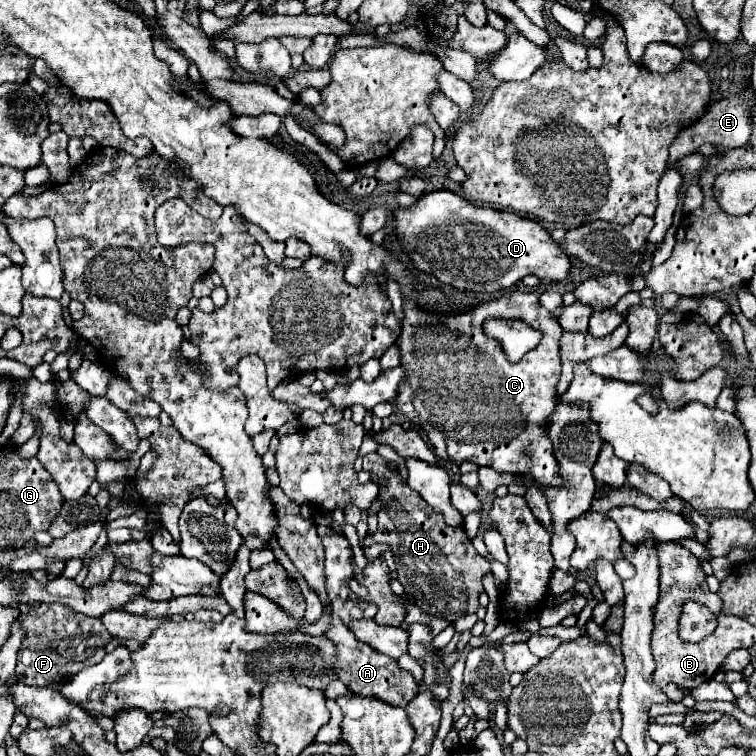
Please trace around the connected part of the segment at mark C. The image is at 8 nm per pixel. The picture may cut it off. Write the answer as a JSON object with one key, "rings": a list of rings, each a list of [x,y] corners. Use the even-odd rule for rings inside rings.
{"rings":[[[514,292],[508,298],[504,296],[500,300],[476,304],[474,308],[454,316],[428,312],[406,298],[402,298],[402,306],[402,334],[398,336],[396,346],[400,348],[400,364],[406,368],[406,380],[402,382],[402,388],[398,388],[394,404],[416,426],[422,426],[434,454],[448,462],[460,464],[468,460],[478,466],[490,466],[498,472],[532,472],[534,480],[542,486],[564,486],[564,480],[558,476],[552,444],[546,436],[546,420],[556,406],[554,386],[560,378],[558,342],[562,328],[558,320],[540,304],[538,294]],[[486,318],[522,320],[540,330],[542,340],[538,348],[530,350],[518,364],[510,364],[502,356],[502,346],[498,346],[498,340],[488,340],[482,332]],[[438,320],[450,320],[450,336],[454,336],[454,340],[450,340],[450,352],[446,352],[442,368],[426,372],[426,368],[422,368],[422,360],[426,360],[430,352],[446,348],[446,340],[438,340],[438,336],[442,336],[442,324],[438,324]],[[442,396],[450,400],[450,412],[458,408],[458,436],[454,436],[446,424],[426,420],[426,404],[442,404]]]}

